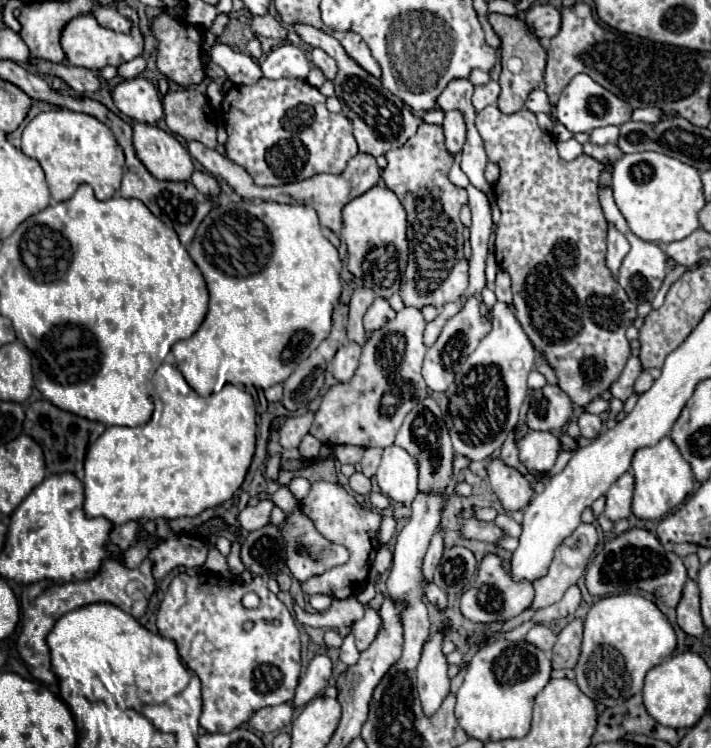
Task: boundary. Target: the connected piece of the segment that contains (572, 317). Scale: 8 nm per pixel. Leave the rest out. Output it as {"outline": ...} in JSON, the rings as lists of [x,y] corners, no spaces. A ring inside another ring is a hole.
{"outline":[[[489,106],[477,114],[475,126],[489,160],[499,166],[499,178],[493,186],[497,188],[495,198],[501,210],[495,234],[495,258],[499,268],[511,276],[515,316],[529,340],[535,344],[535,350],[541,348],[541,352],[553,360],[559,388],[575,406],[585,406],[607,392],[623,372],[631,354],[625,332],[637,316],[635,306],[605,266],[607,220],[597,196],[601,164],[585,154],[571,162],[559,158],[557,140],[543,132],[535,114],[525,108],[515,114],[503,114],[497,106]]]}

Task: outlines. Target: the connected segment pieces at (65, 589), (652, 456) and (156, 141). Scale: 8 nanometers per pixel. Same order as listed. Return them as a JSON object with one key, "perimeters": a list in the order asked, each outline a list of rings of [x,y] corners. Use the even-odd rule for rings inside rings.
{"perimeters":[[[[145,558],[141,562],[141,566],[137,566],[133,570],[119,564],[117,560],[107,560],[101,566],[99,574],[85,582],[67,582],[67,584],[49,586],[49,580],[41,580],[41,582],[27,586],[21,592],[21,634],[17,640],[17,648],[19,648],[21,658],[25,660],[31,676],[39,682],[45,682],[47,686],[57,684],[57,676],[51,670],[47,634],[63,614],[77,610],[81,606],[87,606],[87,604],[107,602],[139,620],[147,612],[147,604],[149,604],[149,598],[155,592],[155,588],[157,588],[157,582],[153,578],[153,562],[149,558]],[[29,606],[31,606],[31,610],[29,610]]],[[[661,438],[655,446],[647,446],[635,452],[633,460],[635,494],[633,494],[633,514],[641,520],[661,520],[673,508],[677,508],[693,490],[695,478],[689,462],[681,456],[679,448],[671,438]]],[[[151,124],[133,126],[133,144],[139,160],[157,180],[189,182],[195,164],[187,148],[169,132]]]]}

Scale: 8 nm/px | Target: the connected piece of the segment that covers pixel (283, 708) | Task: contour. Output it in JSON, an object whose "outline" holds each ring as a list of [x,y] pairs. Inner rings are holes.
{"outline":[[[289,704],[267,706],[253,714],[251,726],[261,732],[275,732],[275,730],[281,730],[283,726],[287,726],[291,722],[291,718],[293,718],[293,710]]]}

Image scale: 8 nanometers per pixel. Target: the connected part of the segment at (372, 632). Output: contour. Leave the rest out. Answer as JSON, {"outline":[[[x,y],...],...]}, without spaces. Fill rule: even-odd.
{"outline":[[[365,608],[365,616],[355,622],[353,626],[353,636],[355,636],[355,644],[357,648],[363,652],[365,648],[371,646],[371,642],[375,640],[377,632],[381,628],[381,616],[379,616],[379,610],[373,610],[373,608]]]}

